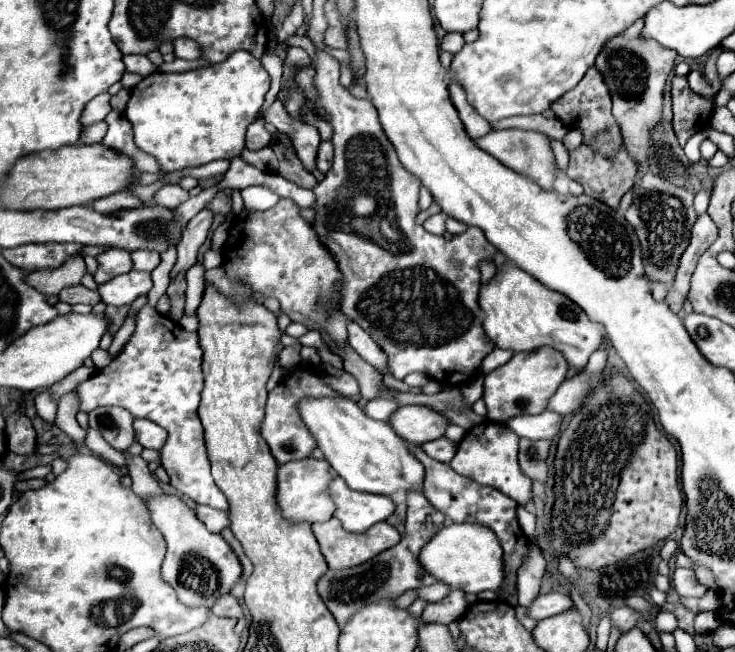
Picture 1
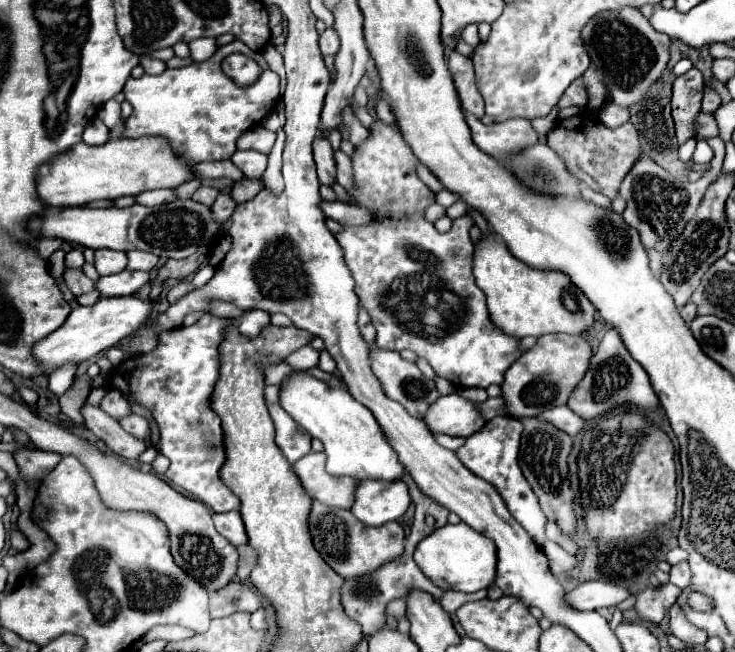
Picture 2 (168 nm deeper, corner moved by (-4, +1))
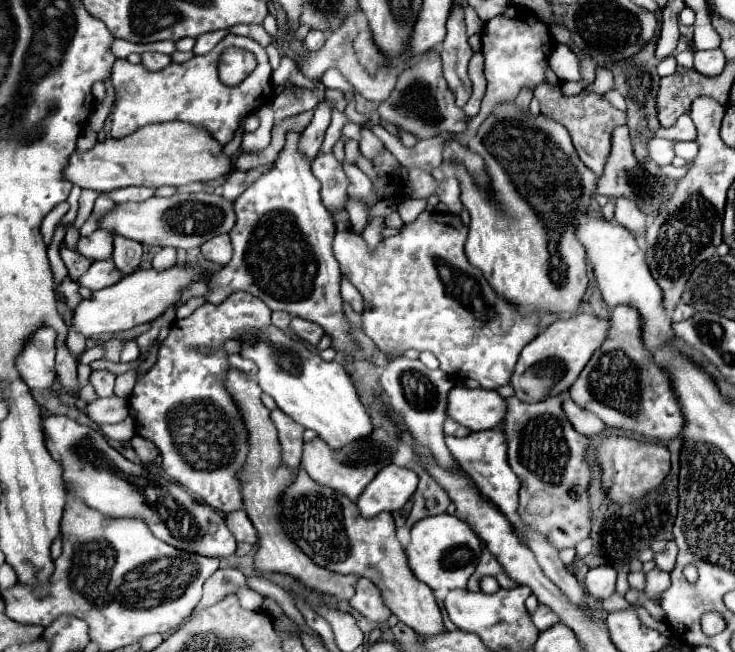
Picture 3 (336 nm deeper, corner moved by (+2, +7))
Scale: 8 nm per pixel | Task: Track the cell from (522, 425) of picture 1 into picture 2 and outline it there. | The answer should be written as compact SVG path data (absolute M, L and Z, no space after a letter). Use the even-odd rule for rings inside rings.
M567 405L547 409L547 411L543 411L543 415L539 415L539 419L547 419L549 423L555 423L555 427L559 427L561 431L565 431L569 435L577 435L585 427L585 419L575 415Z

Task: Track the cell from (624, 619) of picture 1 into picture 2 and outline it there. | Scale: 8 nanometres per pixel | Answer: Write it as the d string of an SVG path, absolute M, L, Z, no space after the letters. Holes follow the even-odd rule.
M665 583L659 587L647 587L641 593L637 593L635 609L639 611L641 621L661 623L679 593L681 593L681 589L671 583Z

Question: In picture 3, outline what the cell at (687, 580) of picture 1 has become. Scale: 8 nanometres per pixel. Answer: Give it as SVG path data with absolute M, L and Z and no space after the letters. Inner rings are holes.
M669 541L667 543L667 549L663 553L657 553L655 555L655 563L661 571L665 573L671 573L675 569L675 559L677 559L677 545L675 541Z

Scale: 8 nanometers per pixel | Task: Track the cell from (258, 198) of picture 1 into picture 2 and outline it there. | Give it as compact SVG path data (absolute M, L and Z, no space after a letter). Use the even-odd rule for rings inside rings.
M279 127L279 129L277 129L277 141L275 141L271 153L269 153L267 171L263 173L265 187L271 187L271 189L283 187L283 177L279 175L279 171L281 171L281 151L283 151L283 143L285 143L285 133L283 133L283 129Z

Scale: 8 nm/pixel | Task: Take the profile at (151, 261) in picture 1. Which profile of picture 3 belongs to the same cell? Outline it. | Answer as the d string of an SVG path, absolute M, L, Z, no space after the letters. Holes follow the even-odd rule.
M115 235L115 249L113 249L113 259L117 269L121 269L125 275L133 273L141 265L143 257L143 245L131 239L125 239L121 235Z

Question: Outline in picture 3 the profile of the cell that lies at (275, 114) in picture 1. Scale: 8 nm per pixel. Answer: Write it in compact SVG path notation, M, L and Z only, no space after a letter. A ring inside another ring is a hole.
M319 153L311 163L313 175L321 183L321 199L323 205L331 211L335 207L343 207L347 199L347 177L341 169L341 163L333 153Z

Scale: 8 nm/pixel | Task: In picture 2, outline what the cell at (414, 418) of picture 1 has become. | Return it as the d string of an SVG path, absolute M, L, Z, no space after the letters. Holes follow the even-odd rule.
M451 393L439 397L439 401L433 403L431 411L427 411L425 415L425 423L433 433L469 437L479 431L487 421L479 413L477 403L457 393Z

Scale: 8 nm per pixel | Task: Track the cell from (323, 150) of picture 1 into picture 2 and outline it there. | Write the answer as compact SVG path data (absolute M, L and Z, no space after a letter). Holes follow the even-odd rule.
M335 151L335 161L337 161L337 183L339 183L343 189L347 189L347 191L355 189L351 159L349 159L343 151Z

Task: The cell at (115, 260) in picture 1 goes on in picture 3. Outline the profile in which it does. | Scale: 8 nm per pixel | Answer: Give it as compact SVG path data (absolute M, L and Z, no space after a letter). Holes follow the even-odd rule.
M93 231L89 237L81 237L77 243L77 251L89 257L91 261L111 259L113 253L113 235L105 231Z

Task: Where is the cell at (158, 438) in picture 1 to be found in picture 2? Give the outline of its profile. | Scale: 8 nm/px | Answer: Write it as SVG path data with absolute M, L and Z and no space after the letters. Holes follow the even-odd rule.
M135 413L119 419L119 423L121 423L121 427L123 427L127 433L131 433L131 435L135 435L135 437L139 437L139 439L145 439L145 437L149 435L149 423L147 423L147 419L143 419L143 417L135 415Z

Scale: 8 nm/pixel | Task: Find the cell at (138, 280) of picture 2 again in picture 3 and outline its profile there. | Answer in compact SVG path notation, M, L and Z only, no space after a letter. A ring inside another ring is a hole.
M111 259L107 261L95 261L89 271L77 281L81 287L87 287L91 291L97 291L97 289L103 289L103 287L109 287L117 281L123 279L123 273L115 267L115 263Z

